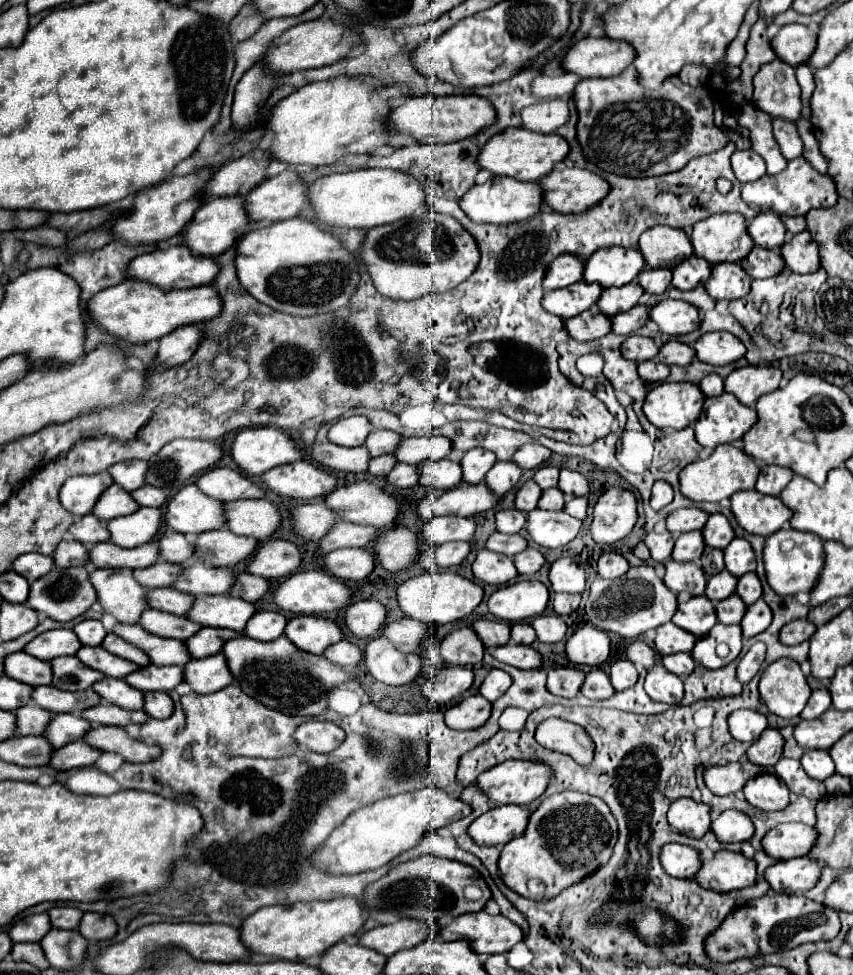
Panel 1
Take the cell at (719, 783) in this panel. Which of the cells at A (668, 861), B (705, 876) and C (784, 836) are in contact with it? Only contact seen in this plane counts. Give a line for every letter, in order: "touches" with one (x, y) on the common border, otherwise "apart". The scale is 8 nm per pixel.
A: apart
B: apart
C: apart

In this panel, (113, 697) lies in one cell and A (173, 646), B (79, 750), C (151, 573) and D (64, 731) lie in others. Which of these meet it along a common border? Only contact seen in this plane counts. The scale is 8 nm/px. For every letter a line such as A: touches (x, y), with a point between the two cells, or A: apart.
A: apart
B: apart
C: apart
D: apart

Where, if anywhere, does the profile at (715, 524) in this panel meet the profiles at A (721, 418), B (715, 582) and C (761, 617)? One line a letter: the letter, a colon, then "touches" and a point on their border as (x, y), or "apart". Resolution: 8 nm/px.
A: apart
B: apart
C: apart

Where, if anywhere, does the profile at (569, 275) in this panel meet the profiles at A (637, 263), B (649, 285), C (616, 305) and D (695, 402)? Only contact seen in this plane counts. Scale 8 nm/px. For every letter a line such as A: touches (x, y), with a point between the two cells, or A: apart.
A: touches (583, 270)
B: apart
C: apart
D: apart

